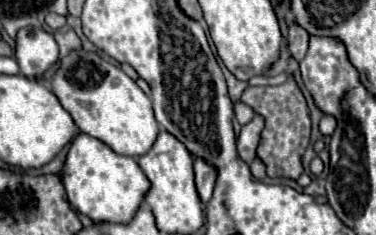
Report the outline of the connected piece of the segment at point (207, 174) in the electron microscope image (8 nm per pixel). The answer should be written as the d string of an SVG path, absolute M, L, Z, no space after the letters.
M202 158L194 160L194 174L196 174L196 190L202 200L202 204L208 204L216 180L216 172L212 166L208 166Z

